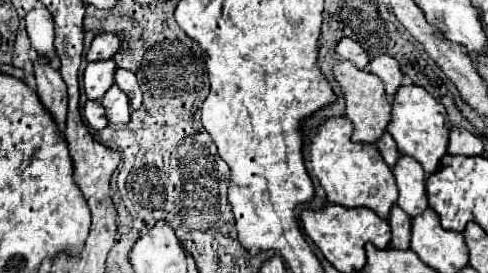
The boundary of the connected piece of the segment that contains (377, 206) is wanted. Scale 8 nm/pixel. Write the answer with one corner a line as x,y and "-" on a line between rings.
346,116
326,118
318,128
310,130
310,166
320,186
326,192
328,202
342,204
346,208
370,208
380,218
388,218
392,204
396,202
396,182
390,166
382,160
374,144
354,144
350,140
352,124

